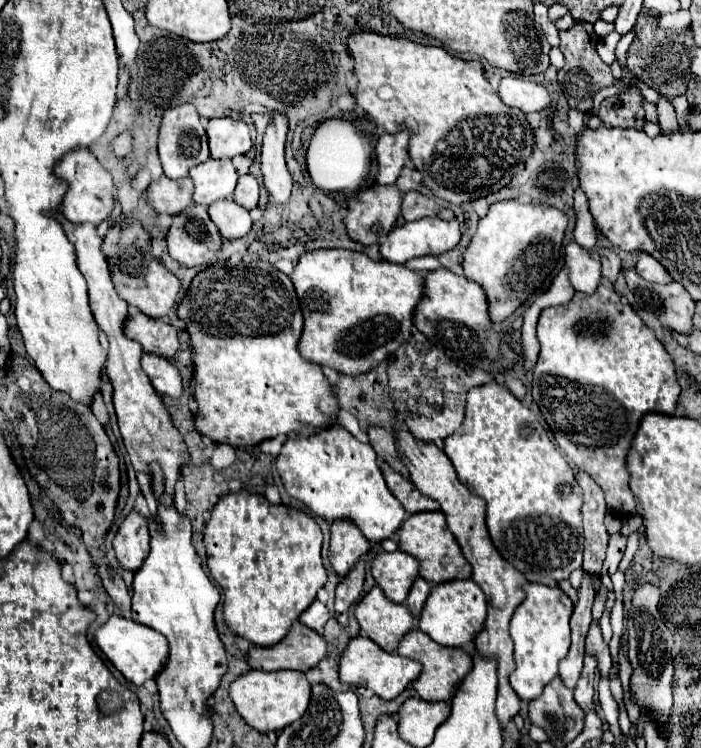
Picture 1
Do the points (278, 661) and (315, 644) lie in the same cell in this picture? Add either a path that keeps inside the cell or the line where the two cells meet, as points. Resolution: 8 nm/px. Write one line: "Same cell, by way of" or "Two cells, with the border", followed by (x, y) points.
Same cell, by way of (307, 651)

